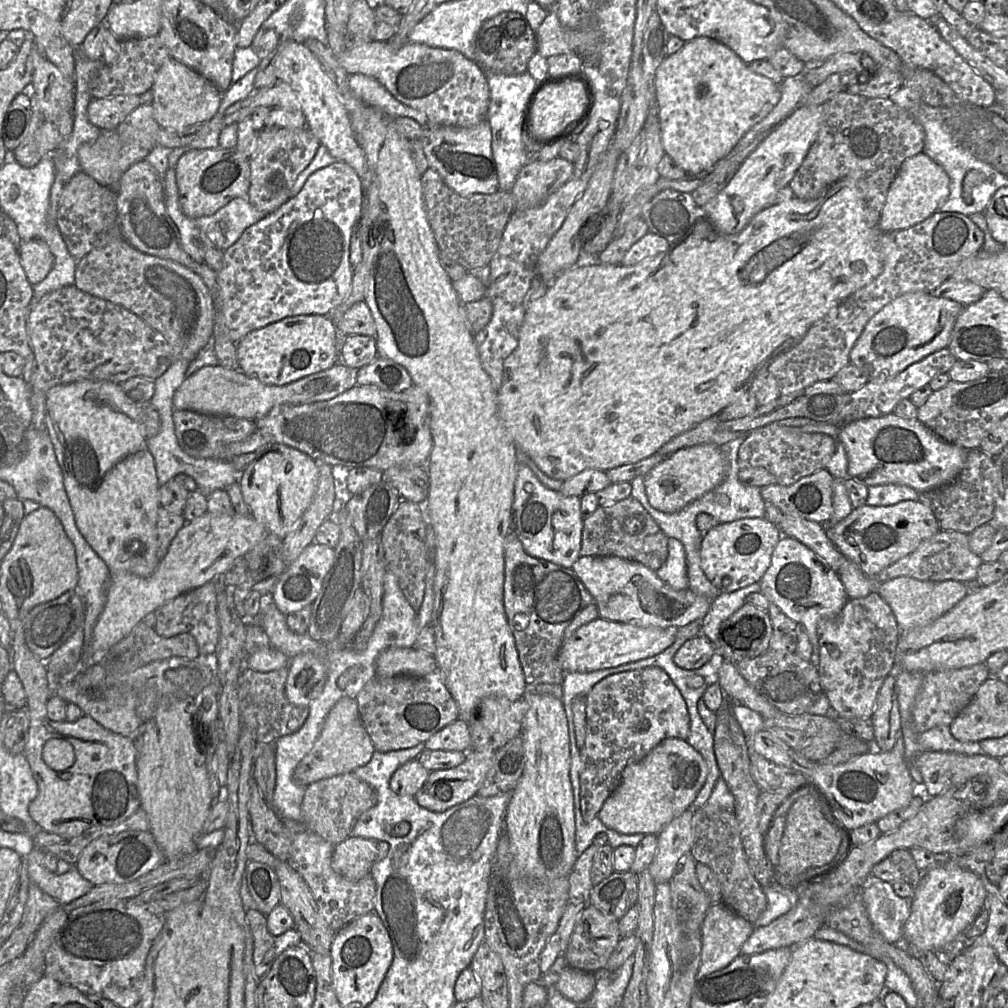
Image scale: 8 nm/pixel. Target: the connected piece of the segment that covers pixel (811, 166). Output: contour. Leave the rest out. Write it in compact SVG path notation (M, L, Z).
M842 91L823 105L823 119L816 140L792 178L795 197L813 200L844 177L852 177L861 189L866 206L866 221L878 226L881 210L891 183L902 163L923 152L925 132L906 109L888 98L868 98Z

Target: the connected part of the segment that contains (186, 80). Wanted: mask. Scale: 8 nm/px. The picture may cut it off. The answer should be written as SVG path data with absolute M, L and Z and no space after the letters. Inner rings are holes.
M174 58L159 68L151 87L154 119L161 129L182 131L211 119L218 110L221 91L204 76Z

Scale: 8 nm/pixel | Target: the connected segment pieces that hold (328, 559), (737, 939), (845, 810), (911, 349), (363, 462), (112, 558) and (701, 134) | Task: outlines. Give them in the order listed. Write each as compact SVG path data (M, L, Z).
M313 541L306 546L300 555L284 569L272 590L271 598L276 607L283 614L288 615L312 604L321 589L324 577L333 564L334 557L334 548L327 545Z
M722 902L713 903L702 924L701 964L696 982L728 966L741 954L741 948L754 925Z
M770 729L757 732L750 746L767 760L802 773L825 794L833 816L854 830L906 807L914 797L914 781L904 756L892 752L869 751L838 765L812 762L777 737Z
M930 292L903 294L874 315L850 352L850 363L869 379L883 382L895 377L908 366L947 348L955 322L964 309L961 303L936 297Z
M413 383L399 392L375 385L356 384L329 400L276 406L254 421L261 434L271 435L271 443L296 448L316 462L346 468L369 467L385 471L392 466L426 466L433 444L429 426L429 397L421 387Z
M78 380L68 384L60 384L50 388L45 394L45 430L54 447L57 461L61 467L64 487L74 513L76 526L95 553L107 565L111 573L128 572L142 578L153 574L158 566L157 556L157 512L160 507L159 488L155 462L150 453L143 434L144 406L150 403L140 403L128 397L120 384L109 381Z
M699 36L690 41L685 42L683 47L676 53L667 56L656 70L655 91L658 107L657 117L659 120L661 141L665 154L671 156L674 161L687 174L698 174L701 171L709 170L717 161L725 157L736 146L739 140L757 123L763 120L768 113L777 105L781 98L781 90L779 85L771 79L753 72L749 64L742 59L729 47L715 39Z

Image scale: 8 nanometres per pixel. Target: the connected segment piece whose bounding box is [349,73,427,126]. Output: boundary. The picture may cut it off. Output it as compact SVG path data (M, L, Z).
M349 74L349 87L365 104L375 107L390 117L408 117L421 126L427 124L425 113L396 100L375 78L363 74Z

